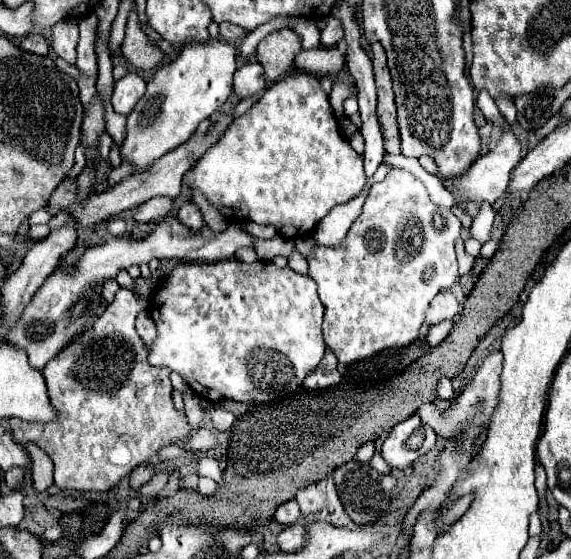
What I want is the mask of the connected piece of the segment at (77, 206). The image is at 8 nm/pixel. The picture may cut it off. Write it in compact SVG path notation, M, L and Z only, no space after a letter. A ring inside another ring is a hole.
M222 114L218 118L218 122L206 132L206 136L202 138L196 138L192 136L184 146L164 154L162 158L158 158L146 172L142 174L132 174L128 178L124 178L122 182L118 182L116 186L112 186L110 190L102 192L102 194L92 194L84 206L80 202L76 202L76 180L64 180L58 190L50 196L50 212L56 214L58 210L66 208L72 216L76 216L80 220L82 226L92 226L92 224L100 224L100 222L108 222L112 216L116 216L118 212L124 212L124 210L132 210L152 198L158 198L158 196L166 196L166 198L178 198L180 196L180 188L182 188L182 178L184 174L190 170L192 166L192 160L198 160L204 156L204 152L220 138L220 134L224 134L224 130L232 124L232 114Z

